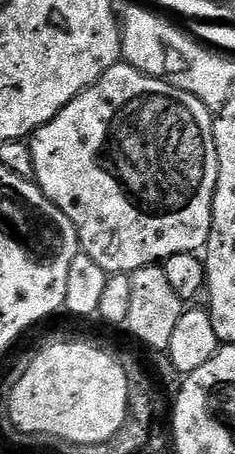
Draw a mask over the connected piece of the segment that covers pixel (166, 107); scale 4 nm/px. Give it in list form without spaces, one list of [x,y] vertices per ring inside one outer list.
[[[120,63],[109,67],[101,79],[97,79],[81,95],[77,95],[49,123],[35,130],[29,138],[33,151],[33,178],[39,190],[53,202],[73,223],[79,236],[79,247],[87,253],[94,263],[104,269],[108,275],[128,274],[146,265],[157,265],[168,261],[173,255],[182,253],[198,254],[206,246],[211,230],[211,212],[213,211],[213,195],[217,187],[217,147],[213,139],[212,110],[205,107],[201,99],[181,91],[175,85],[162,81],[159,77],[150,77],[137,71],[132,65]]]

